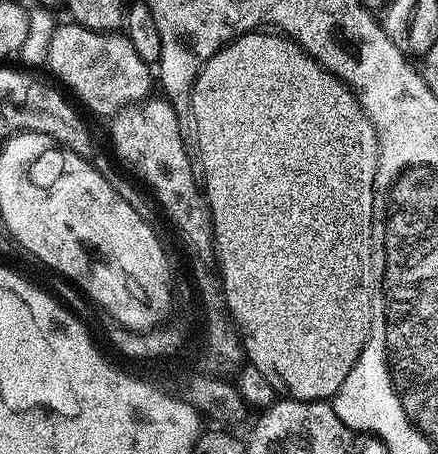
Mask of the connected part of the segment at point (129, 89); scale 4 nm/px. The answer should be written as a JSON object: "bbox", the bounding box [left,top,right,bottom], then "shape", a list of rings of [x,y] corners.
{"bbox":[46,23,151,119],"shape":[[[77,23],[69,24],[59,24],[55,28],[54,34],[48,43],[46,65],[92,112],[99,113],[100,116],[106,117],[105,119],[110,119],[125,105],[132,105],[136,101],[141,101],[151,96],[151,66],[144,59],[140,59],[139,55],[136,55],[136,50],[132,47],[132,43],[127,36],[118,31],[98,33],[95,29],[89,29]]]}

